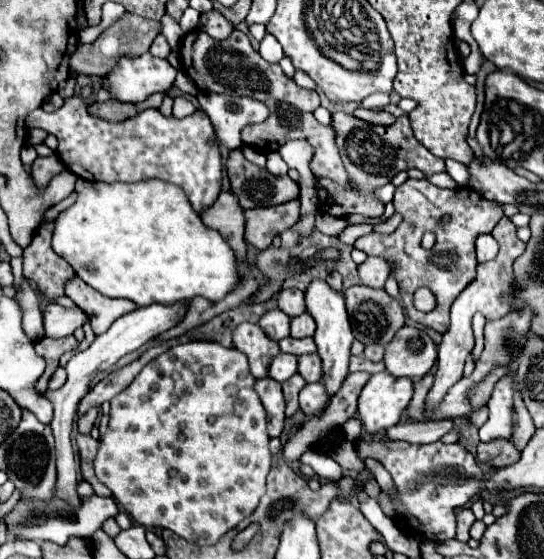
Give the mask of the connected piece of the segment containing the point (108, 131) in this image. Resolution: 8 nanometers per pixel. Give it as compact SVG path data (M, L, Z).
M72 96L64 100L60 110L48 114L42 108L36 108L24 122L28 128L42 128L58 138L58 156L78 178L104 182L160 178L184 188L198 216L216 202L216 196L222 190L222 154L212 122L204 110L196 110L192 116L178 120L174 116L166 118L150 108L126 122L112 124L88 114L86 104Z

